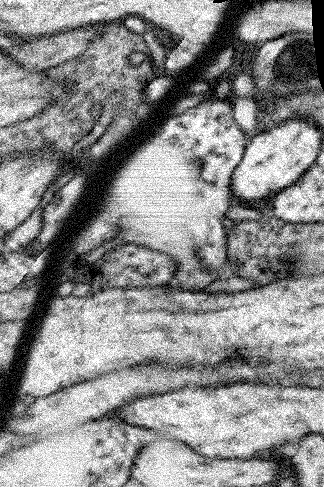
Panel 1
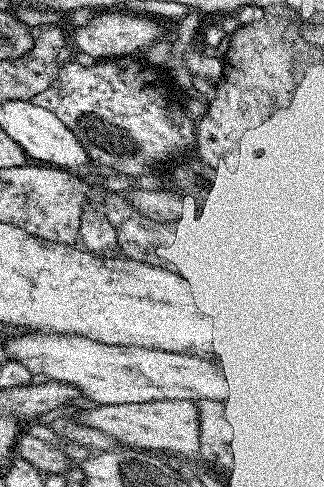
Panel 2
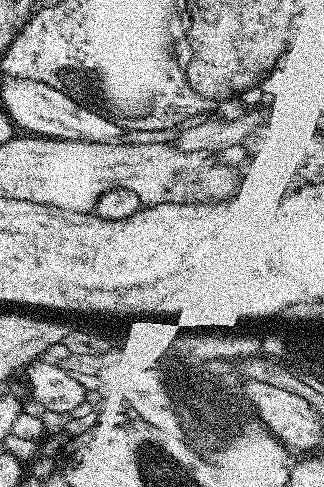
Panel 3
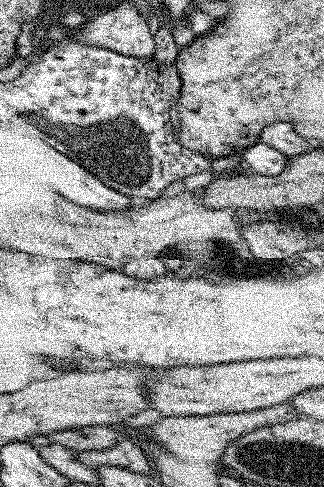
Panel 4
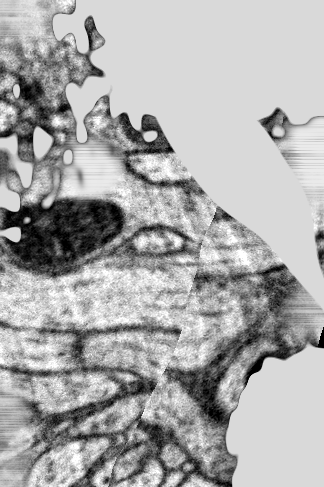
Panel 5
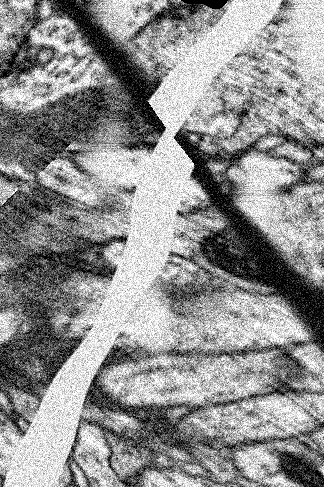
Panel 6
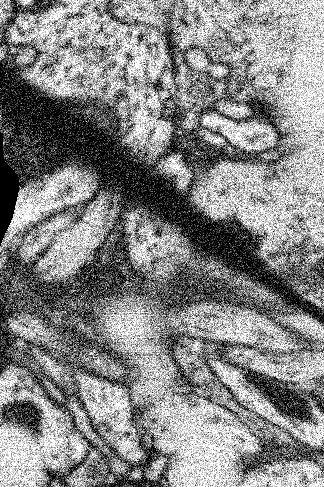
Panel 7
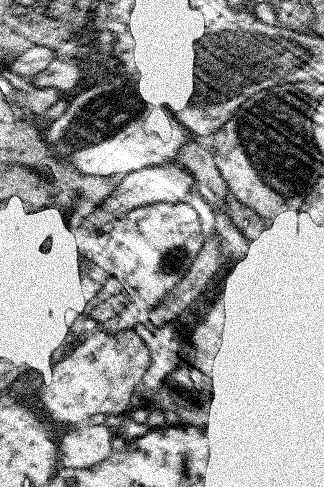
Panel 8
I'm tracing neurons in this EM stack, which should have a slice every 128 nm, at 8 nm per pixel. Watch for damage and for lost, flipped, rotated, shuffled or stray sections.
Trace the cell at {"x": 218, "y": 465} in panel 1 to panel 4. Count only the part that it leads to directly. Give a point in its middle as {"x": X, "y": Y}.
{"x": 193, "y": 440}

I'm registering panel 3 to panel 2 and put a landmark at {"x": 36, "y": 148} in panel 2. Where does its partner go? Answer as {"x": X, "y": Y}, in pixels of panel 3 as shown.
{"x": 28, "y": 115}

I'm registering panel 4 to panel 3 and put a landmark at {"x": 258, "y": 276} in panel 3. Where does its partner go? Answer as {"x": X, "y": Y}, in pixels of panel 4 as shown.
{"x": 221, "y": 328}

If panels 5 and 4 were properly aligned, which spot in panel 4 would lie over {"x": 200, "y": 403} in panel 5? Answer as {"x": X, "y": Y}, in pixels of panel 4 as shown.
{"x": 49, "y": 382}

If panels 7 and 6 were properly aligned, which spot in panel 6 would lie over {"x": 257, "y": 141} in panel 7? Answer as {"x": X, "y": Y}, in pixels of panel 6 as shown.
{"x": 288, "y": 172}

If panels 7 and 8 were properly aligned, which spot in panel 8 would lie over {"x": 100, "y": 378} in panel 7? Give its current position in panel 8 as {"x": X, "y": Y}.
{"x": 207, "y": 365}

